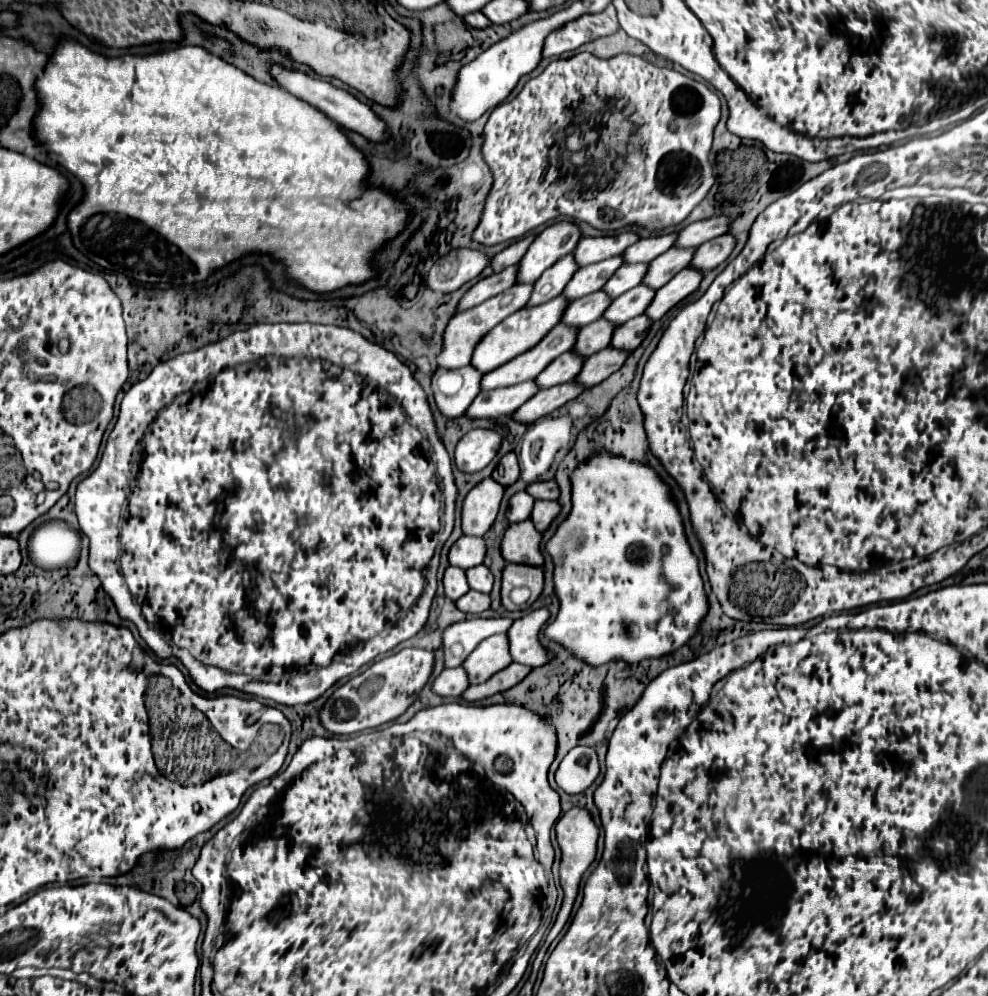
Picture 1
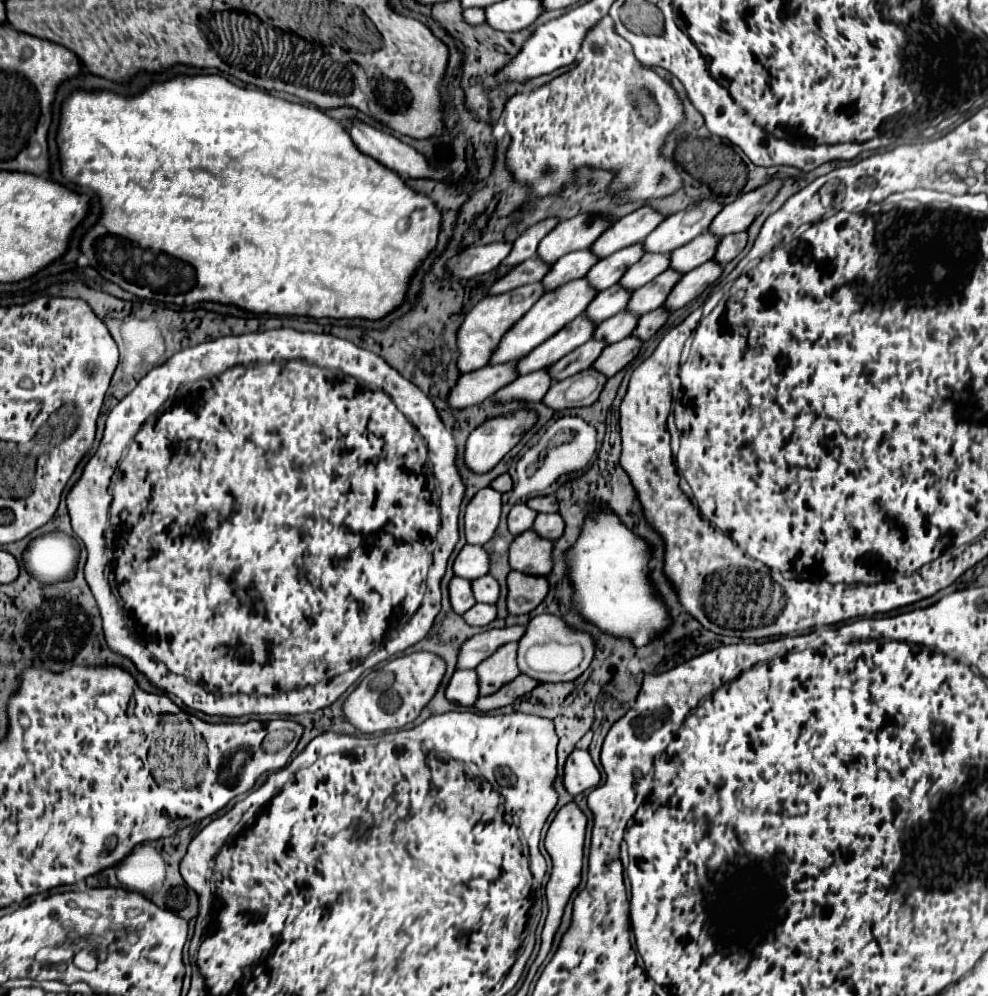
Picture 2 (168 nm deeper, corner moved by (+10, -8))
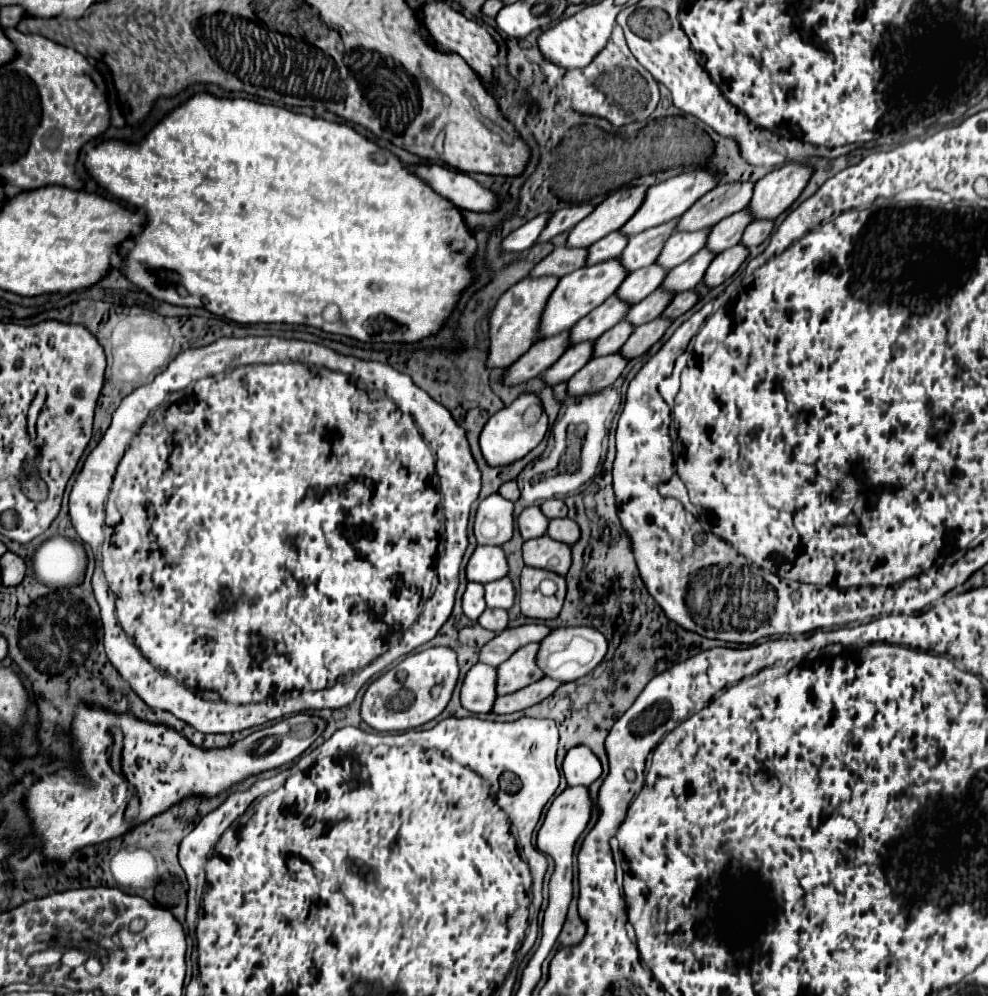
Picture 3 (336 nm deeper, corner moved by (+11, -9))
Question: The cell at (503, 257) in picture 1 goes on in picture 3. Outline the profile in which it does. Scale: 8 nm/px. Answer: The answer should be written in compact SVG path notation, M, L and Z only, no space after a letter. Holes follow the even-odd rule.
M577 204L577 206L567 206L567 208L557 210L537 242L549 242L557 234L571 230L577 222L581 222L585 216L589 216L593 212L593 208L595 208L593 204Z

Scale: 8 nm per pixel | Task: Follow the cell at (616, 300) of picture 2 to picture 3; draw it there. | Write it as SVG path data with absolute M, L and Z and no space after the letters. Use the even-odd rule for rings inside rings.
M651 264L651 266L645 266L641 270L635 270L619 286L617 296L627 300L629 304L641 302L653 290L657 290L657 286L661 286L661 282L665 280L665 274L669 274L669 270L665 270L663 266L657 266L657 264Z

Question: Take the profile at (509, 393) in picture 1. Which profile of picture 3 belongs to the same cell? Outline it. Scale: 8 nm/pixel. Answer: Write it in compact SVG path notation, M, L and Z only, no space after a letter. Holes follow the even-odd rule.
M579 342L571 346L549 370L541 374L541 378L553 386L557 382L569 380L575 372L579 372L593 358L593 342Z

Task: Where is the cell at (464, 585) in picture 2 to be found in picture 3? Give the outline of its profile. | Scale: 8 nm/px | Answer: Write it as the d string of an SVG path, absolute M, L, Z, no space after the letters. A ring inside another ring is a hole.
M469 582L467 590L463 594L463 612L467 618L477 620L485 612L485 588L477 582Z

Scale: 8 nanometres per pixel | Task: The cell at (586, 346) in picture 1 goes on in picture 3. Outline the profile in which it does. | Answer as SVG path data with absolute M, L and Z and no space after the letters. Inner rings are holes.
M657 288L645 300L633 304L629 314L625 316L625 320L629 320L633 326L641 326L645 322L651 322L663 314L663 310L669 306L669 300L673 300L673 298L675 298L675 292L665 290L665 288Z

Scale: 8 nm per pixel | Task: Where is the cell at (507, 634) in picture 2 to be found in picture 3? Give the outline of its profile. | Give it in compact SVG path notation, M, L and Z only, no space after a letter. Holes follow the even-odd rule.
M523 624L519 628L507 628L499 632L487 646L481 648L479 662L485 662L489 666L499 666L501 662L509 660L509 654L515 654L519 646L525 646L529 642L541 642L545 634L549 634L551 628L543 624Z

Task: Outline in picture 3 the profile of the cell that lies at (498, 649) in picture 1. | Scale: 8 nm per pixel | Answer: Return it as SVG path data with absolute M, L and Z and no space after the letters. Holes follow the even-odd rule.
M527 644L519 648L507 662L497 668L497 694L513 694L531 682L541 680L541 668L537 666L537 644Z

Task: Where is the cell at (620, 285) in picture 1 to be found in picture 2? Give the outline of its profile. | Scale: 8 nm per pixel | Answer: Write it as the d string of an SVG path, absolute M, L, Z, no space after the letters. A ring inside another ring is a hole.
M648 253L638 263L630 265L630 269L626 269L618 285L622 285L626 291L636 291L638 287L652 281L656 275L666 271L668 261L670 261L670 255L650 255Z

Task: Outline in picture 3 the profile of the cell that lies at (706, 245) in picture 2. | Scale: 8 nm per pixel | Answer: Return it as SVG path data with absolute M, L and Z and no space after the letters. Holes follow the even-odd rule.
M743 208L741 212L735 212L727 218L723 218L721 222L717 222L709 234L707 240L707 248L713 250L715 254L735 246L741 242L741 234L745 232L745 226L751 224L751 212L749 208Z

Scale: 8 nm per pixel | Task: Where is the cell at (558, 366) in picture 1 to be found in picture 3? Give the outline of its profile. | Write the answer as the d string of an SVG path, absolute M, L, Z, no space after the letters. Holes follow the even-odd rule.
M621 320L617 326L613 326L609 332L605 332L601 338L595 340L595 356L607 356L621 350L621 346L627 342L633 330L635 330L633 324Z

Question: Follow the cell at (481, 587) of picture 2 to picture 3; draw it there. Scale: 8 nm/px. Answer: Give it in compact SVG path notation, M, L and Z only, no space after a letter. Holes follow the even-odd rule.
M501 578L485 584L485 602L489 608L505 608L509 610L515 602L515 588L509 578Z

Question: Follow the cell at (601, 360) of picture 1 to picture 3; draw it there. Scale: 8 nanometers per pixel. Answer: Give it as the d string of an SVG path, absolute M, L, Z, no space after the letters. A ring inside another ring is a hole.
M655 318L653 322L641 324L635 328L635 332L629 336L629 340L625 342L625 346L621 348L625 358L637 358L641 354L645 354L657 340L661 340L661 336L665 334L665 330L671 326L673 320L667 318Z

